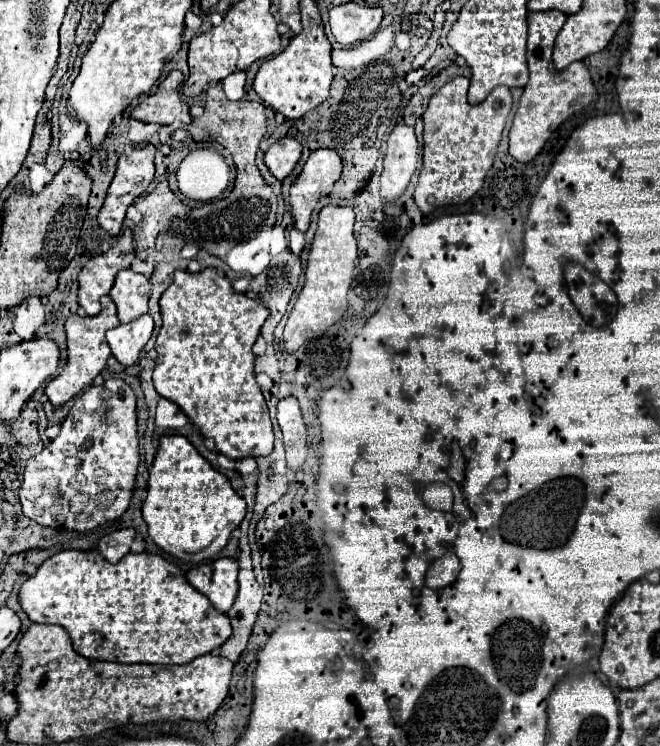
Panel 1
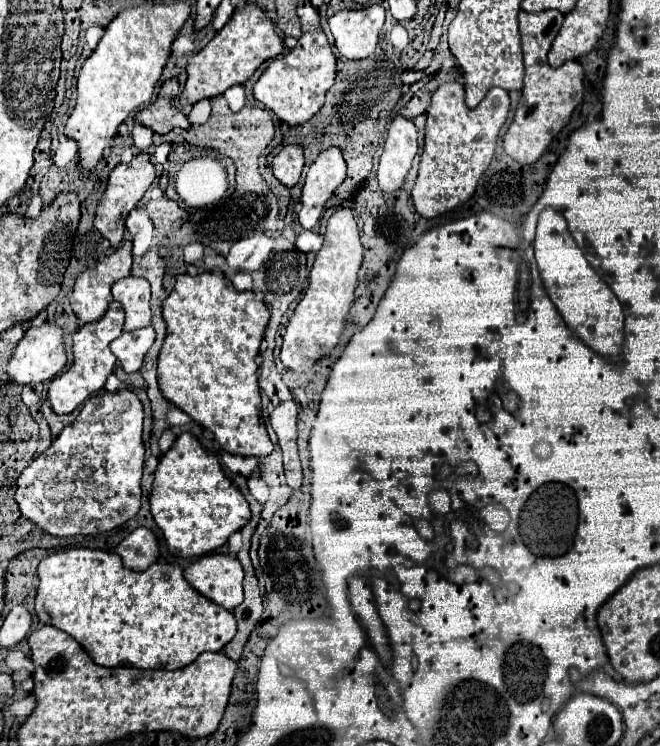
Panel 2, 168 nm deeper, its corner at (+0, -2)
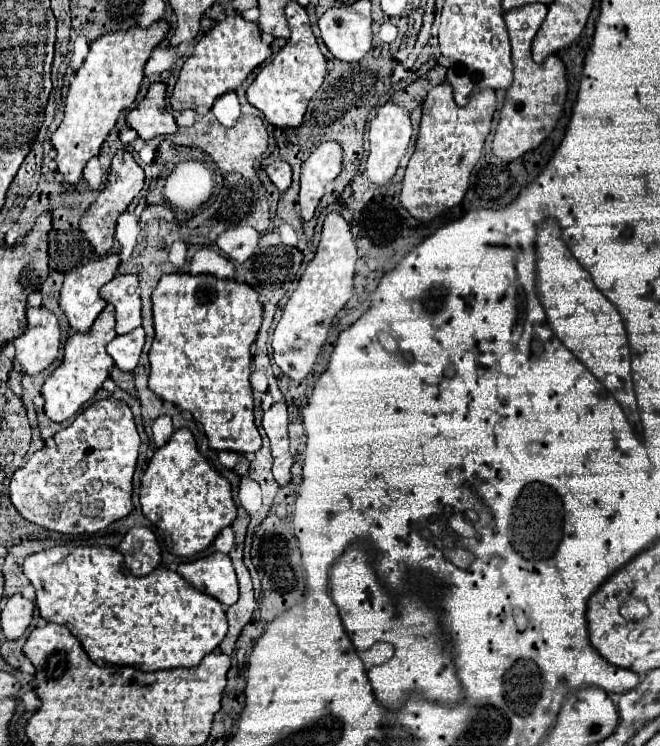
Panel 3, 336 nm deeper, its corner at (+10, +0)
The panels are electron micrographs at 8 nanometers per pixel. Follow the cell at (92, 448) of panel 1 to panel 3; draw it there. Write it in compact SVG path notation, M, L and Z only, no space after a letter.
M102 399L82 409L76 419L60 429L48 445L34 451L24 467L16 469L10 479L10 501L16 511L50 531L58 533L96 533L132 511L132 475L136 469L140 437L130 407L118 399Z

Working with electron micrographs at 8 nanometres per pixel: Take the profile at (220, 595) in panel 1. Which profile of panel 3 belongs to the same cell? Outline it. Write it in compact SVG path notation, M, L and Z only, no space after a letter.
M212 553L208 557L186 561L178 565L178 573L198 591L212 595L222 605L230 607L238 601L236 573L230 557L224 553Z

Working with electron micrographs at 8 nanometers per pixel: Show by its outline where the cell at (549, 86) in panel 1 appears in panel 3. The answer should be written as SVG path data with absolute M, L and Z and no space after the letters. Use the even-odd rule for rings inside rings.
M532 3L526 7L510 9L504 13L504 21L510 33L512 43L512 63L514 63L514 83L506 93L504 107L500 111L500 121L494 133L492 151L504 161L522 157L524 153L536 149L554 129L560 119L564 101L566 101L566 67L560 57L548 57L544 63L534 63L532 59L532 41L548 13L548 7L542 3ZM542 129L542 135L540 135Z

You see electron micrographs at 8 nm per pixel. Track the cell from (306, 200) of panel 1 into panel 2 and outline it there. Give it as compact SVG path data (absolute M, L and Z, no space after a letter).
M328 147L310 165L300 199L302 209L298 213L300 225L304 229L314 229L318 225L326 201L334 195L344 177L346 177L346 163L340 147Z

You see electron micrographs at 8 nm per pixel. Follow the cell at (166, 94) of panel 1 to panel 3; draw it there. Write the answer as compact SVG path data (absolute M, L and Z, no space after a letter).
M152 83L146 97L126 115L126 123L138 131L138 137L152 139L164 133L176 133L178 125L166 109L166 85Z

